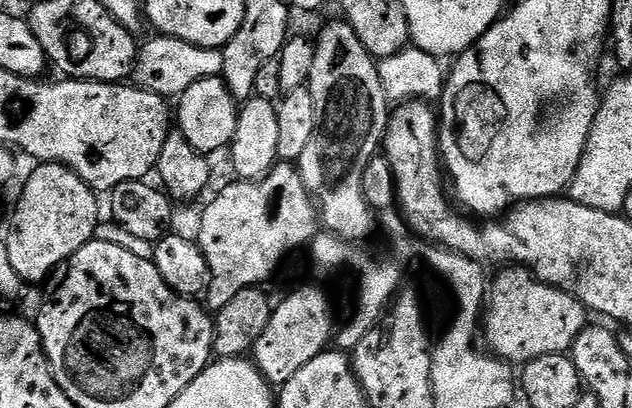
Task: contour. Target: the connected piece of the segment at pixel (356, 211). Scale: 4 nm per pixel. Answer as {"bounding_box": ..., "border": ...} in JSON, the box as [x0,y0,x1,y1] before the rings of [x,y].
{"bounding_box":[298,21,390,241],"border":[[[347,21],[339,22],[325,22],[314,39],[314,65],[306,86],[314,97],[316,124],[314,137],[310,137],[298,161],[298,170],[304,190],[312,198],[319,226],[337,240],[362,241],[374,218],[364,199],[362,177],[384,142],[390,100],[382,89],[377,60],[358,41],[358,33]]]}

